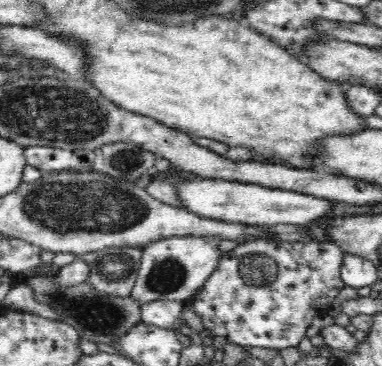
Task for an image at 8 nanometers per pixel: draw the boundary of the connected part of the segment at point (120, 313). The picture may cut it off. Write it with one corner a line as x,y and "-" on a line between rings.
32,274
27,275
26,278
26,284
32,288
36,300
54,308
58,314
63,314
61,321
77,329
80,338
85,340
108,345
142,322
140,311
142,302
132,296
101,294
87,282
75,286
59,286
56,278
35,277

